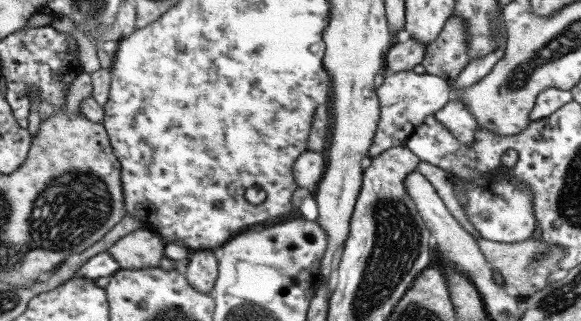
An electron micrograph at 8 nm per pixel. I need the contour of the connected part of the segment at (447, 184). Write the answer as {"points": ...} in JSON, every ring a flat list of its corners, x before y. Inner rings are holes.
{"points":[[419,161,415,169,432,184,438,197,442,200,442,203,449,209,449,212,456,218,456,221,461,223,461,226,468,233,471,233,472,239,477,242,480,235,467,220,464,209,462,209,458,203,453,193,452,181,448,173,439,167,430,165,430,163,424,163,424,161]]}

